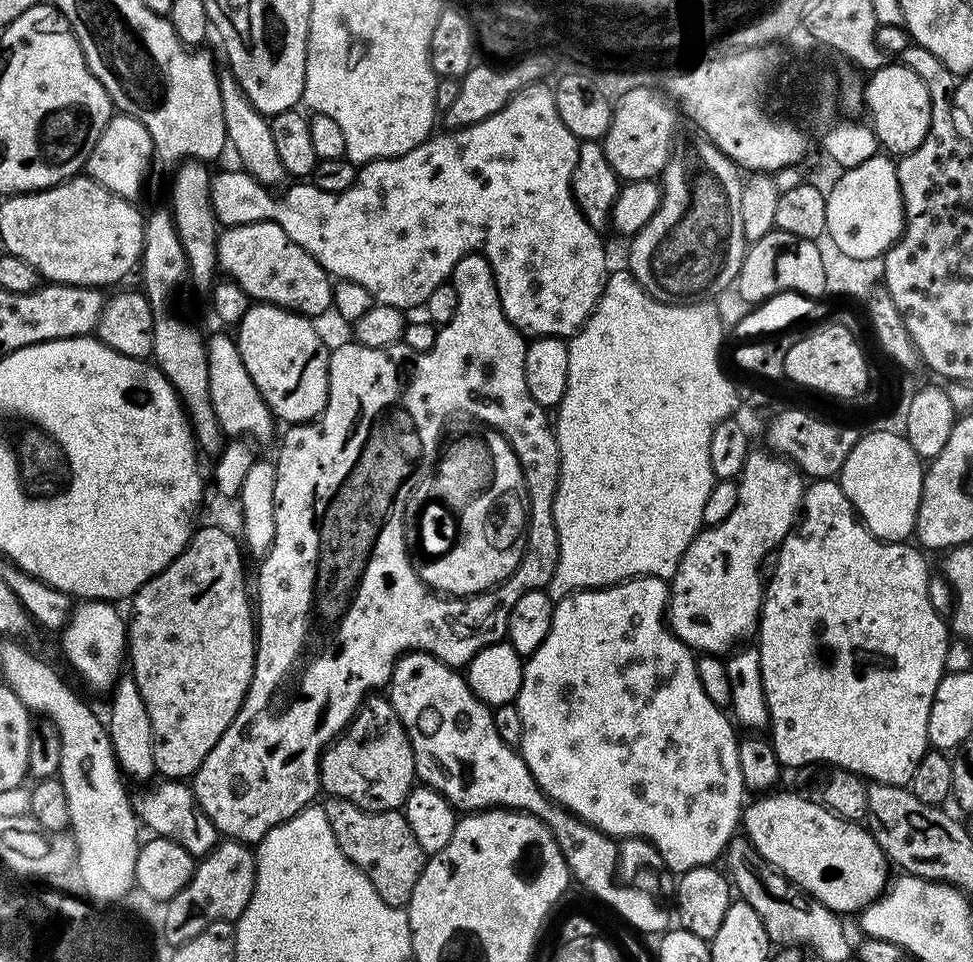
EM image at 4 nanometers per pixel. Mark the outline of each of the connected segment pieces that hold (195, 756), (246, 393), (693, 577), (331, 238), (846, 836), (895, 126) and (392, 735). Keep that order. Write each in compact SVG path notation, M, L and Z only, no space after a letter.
M220 526L197 527L182 554L178 554L178 558L174 558L174 562L170 562L170 566L166 566L166 570L162 570L154 578L147 580L137 590L136 595L131 597L132 620L130 616L126 624L128 633L126 656L130 661L130 675L138 682L138 690L142 690L142 702L146 702L146 714L150 714L150 726L154 726L154 766L161 777L184 782L195 776L196 771L202 766L206 754L210 754L210 750L214 750L218 738L222 738L222 734L226 734L226 726L230 726L230 722L234 722L248 693L256 665L258 628L254 623L254 604L250 599L250 584L249 581L248 584L244 581L243 555L245 556L245 553L242 551L237 537L235 540L226 529Z
M216 332L207 337L206 343L210 402L214 406L214 414L218 414L218 426L222 426L225 437L251 438L253 441L270 439L274 417L258 386L254 386L254 378L246 374L246 366L242 363L242 354L235 339L229 333L227 336L224 332Z
M771 450L763 451L748 453L746 466L738 477L738 506L734 506L730 518L721 524L705 527L693 538L670 581L666 609L670 627L679 640L700 654L731 653L737 645L747 641L744 639L751 632L753 635L757 631L766 587L762 579L763 562L779 549L802 511L806 480L800 469Z
M544 82L529 84L528 87L516 94L510 103L502 106L498 114L490 114L490 118L482 118L482 122L471 124L465 128L455 130L444 130L444 133L433 134L424 143L419 144L414 150L406 154L396 156L392 160L372 160L369 164L363 165L356 173L354 186L350 190L342 190L338 194L326 194L326 190L318 190L311 182L296 182L292 189L285 196L275 196L273 189L266 184L260 184L248 172L235 170L228 172L224 180L220 178L212 181L212 209L216 215L217 225L224 228L242 226L250 222L266 222L272 220L298 246L302 246L311 256L317 260L327 270L328 275L337 281L349 280L358 282L371 294L373 301L377 305L385 304L391 308L409 310L427 305L430 294L434 291L434 286L445 283L451 277L454 266L463 256L469 256L472 252L478 252L486 257L492 267L492 273L498 286L500 301L508 314L508 321L513 326L523 332L525 337L539 338L542 336L558 336L561 338L571 338L576 335L576 331L590 318L590 314L596 309L596 304L600 300L602 290L606 286L610 275L608 268L608 252L604 249L601 233L595 232L586 222L586 218L578 210L576 200L572 196L572 175L574 166L578 162L578 141L570 130L566 130L566 122L558 118L558 106L554 102L554 91L548 88Z
M780 791L757 795L753 799L756 801L753 804L751 801L742 813L743 835L748 837L760 857L782 873L787 880L797 884L803 892L813 896L837 914L859 914L865 908L869 908L879 896L883 896L890 883L890 861L867 827L860 822L843 820L841 816L818 806L803 794L791 796L788 792Z
M903 62L885 63L877 72L871 73L867 80L867 119L879 140L879 147L889 153L903 154L922 146L932 121L932 99L926 90L926 82L922 82L922 78L918 78L918 74L914 74L914 70L910 70Z
M369 694L364 697L359 712L353 716L347 728L324 749L320 756L320 786L329 797L337 796L346 802L354 802L367 812L395 812L403 809L417 783L414 750L408 732L402 726L398 714L393 710L387 695Z

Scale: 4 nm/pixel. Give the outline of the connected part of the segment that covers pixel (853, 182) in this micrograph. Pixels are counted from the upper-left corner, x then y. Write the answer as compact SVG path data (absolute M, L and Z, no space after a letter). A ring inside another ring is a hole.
M877 154L861 165L843 169L832 189L827 189L826 232L834 238L842 253L852 258L883 256L904 230L904 203L896 166L887 158L887 155Z

